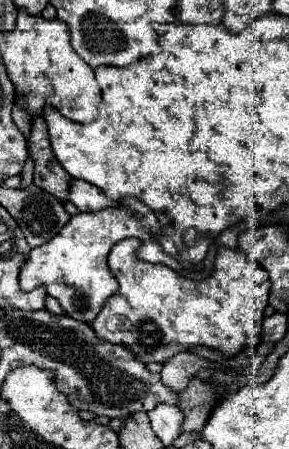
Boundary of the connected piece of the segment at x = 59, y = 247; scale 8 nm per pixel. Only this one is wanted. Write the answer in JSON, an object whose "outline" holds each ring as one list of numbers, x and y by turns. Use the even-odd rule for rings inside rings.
{"outline":[[124,199,120,207,104,209,98,213,78,213,68,221,60,235,30,251,28,263,24,263,20,269,20,289,32,291,36,287,46,287,46,293,58,299,66,315,84,323,92,323,106,301,118,291,118,281,106,265,106,257,118,241,134,237,142,243,138,247,140,261,160,263,174,271,182,269,174,257,162,251,158,239,154,237,156,229,160,229,156,215,152,209,144,207,144,203,138,203,138,199],[148,243,154,243,154,249,148,249]]}

